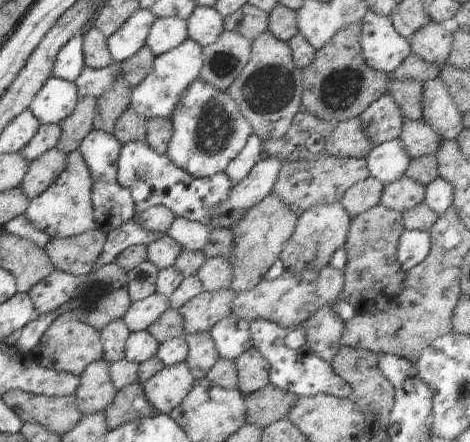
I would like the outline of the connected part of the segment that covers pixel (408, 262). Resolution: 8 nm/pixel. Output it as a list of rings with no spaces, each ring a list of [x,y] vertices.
[[[405,230],[400,236],[396,259],[403,272],[422,263],[430,253],[430,236],[427,232]]]

